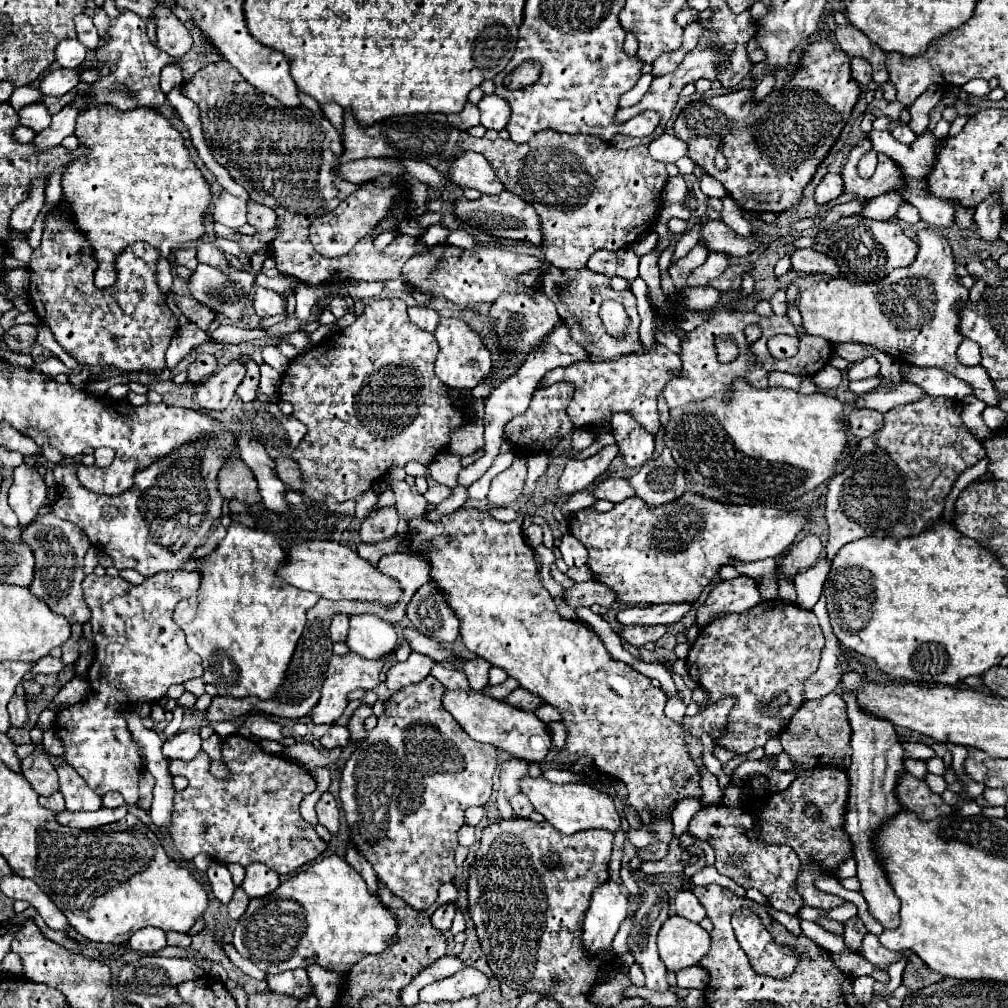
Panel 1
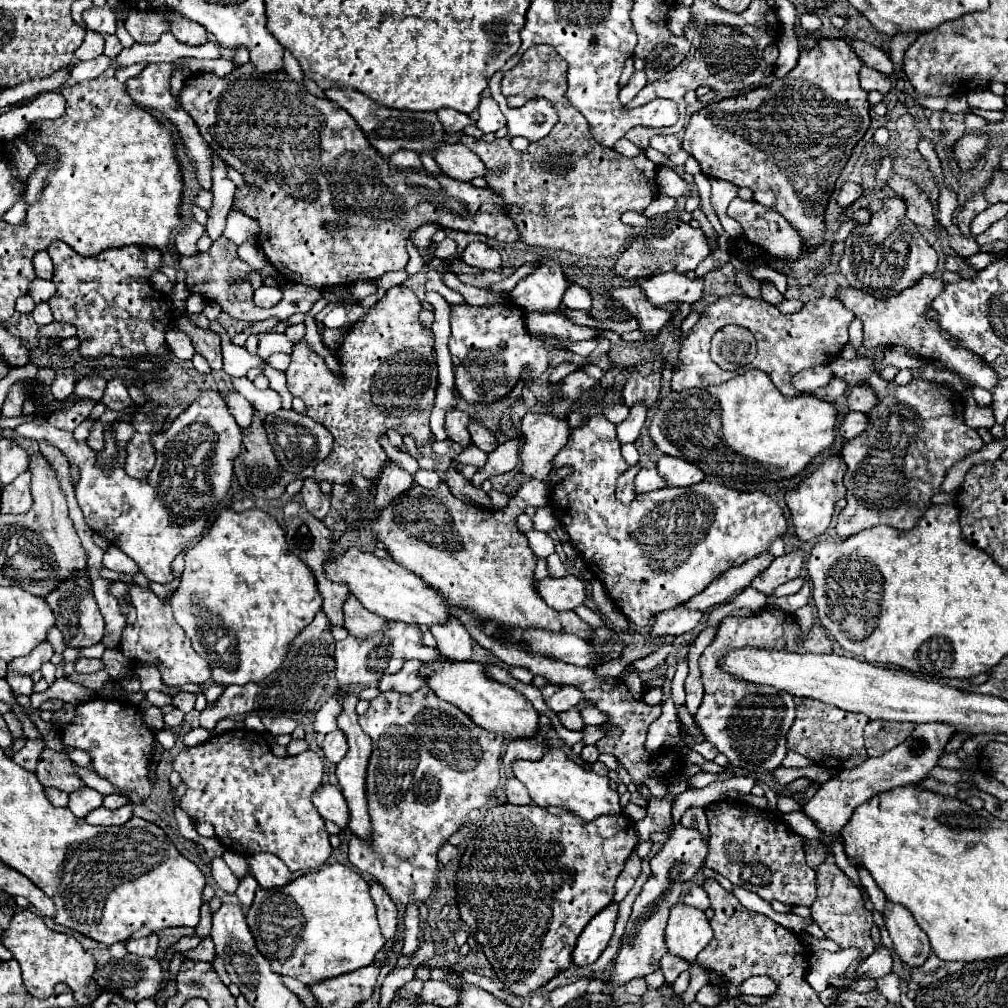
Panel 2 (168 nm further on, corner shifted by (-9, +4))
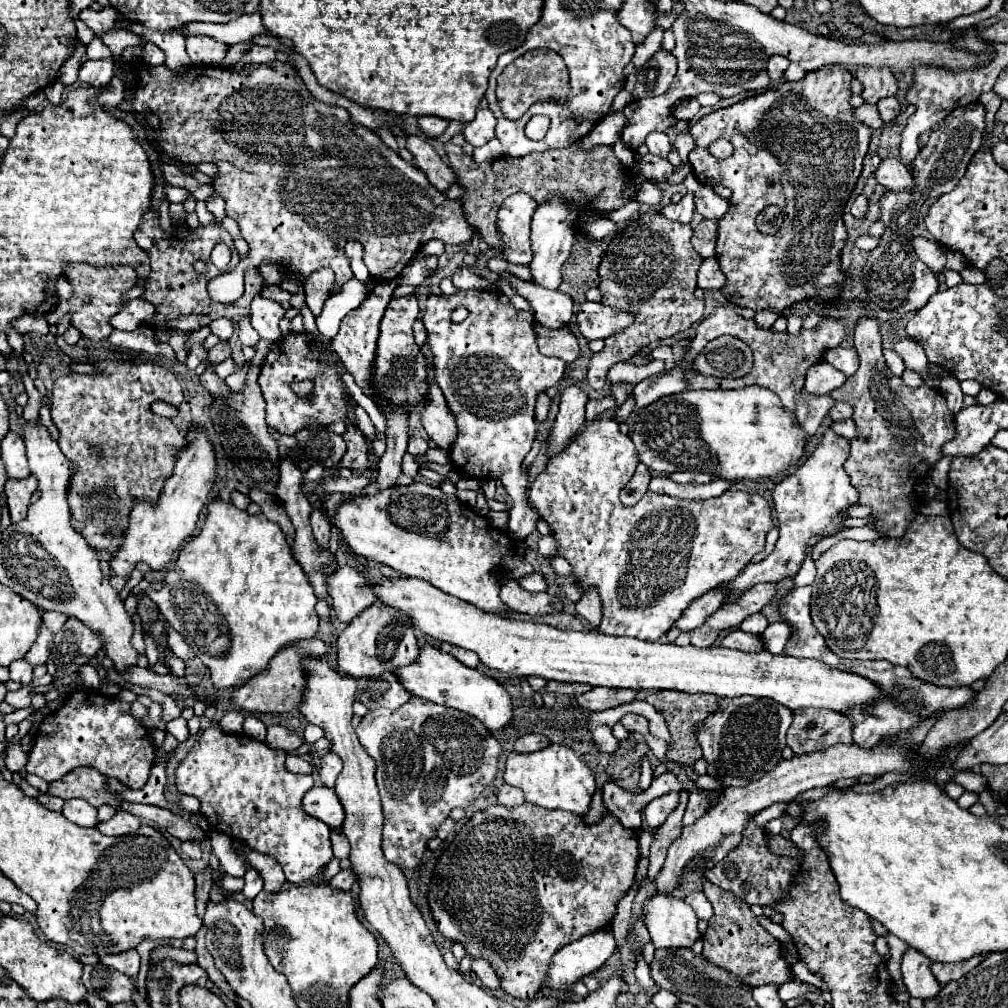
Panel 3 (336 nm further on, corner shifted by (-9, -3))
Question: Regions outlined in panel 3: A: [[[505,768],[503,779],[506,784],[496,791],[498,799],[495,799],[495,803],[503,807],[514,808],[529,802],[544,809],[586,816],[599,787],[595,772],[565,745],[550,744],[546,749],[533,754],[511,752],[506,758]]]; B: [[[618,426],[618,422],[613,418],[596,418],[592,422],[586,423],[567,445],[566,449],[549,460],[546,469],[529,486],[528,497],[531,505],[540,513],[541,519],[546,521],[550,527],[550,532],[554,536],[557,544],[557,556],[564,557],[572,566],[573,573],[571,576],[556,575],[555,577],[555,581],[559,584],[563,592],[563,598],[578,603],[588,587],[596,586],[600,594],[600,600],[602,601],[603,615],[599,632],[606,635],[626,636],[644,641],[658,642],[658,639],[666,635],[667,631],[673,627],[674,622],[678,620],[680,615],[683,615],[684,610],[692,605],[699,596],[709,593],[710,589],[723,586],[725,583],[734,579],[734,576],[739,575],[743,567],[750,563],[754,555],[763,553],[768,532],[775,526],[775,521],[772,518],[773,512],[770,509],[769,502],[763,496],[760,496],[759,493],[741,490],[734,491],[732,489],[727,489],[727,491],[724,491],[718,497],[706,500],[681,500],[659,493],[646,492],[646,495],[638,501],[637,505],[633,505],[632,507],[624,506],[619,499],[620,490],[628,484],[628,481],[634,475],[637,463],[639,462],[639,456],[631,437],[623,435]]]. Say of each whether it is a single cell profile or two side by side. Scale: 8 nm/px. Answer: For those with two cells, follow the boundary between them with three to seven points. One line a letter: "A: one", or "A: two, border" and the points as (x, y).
A: two, border (506, 784), (517, 786), (522, 791), (525, 801)
B: one

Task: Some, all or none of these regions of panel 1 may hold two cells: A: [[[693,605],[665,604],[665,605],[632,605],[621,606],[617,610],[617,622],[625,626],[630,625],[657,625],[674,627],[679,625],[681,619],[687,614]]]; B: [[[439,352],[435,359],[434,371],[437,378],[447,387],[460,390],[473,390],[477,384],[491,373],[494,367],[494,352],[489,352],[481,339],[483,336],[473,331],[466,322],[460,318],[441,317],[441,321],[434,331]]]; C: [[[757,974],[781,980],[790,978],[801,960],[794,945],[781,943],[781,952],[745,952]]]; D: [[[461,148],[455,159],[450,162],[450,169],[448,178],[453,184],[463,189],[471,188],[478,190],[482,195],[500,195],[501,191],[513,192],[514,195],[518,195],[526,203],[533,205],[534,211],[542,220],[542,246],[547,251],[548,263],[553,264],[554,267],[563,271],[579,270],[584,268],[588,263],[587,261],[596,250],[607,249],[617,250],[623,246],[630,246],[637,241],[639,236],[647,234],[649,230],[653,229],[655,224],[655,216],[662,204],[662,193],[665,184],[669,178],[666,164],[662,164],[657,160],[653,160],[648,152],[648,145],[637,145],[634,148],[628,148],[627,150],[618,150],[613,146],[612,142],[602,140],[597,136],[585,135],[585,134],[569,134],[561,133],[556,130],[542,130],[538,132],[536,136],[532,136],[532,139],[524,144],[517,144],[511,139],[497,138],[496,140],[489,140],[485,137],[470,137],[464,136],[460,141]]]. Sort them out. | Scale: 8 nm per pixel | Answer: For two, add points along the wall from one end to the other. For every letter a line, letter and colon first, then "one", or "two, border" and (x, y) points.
A: one
B: one
C: one
D: two, border (460, 150), (472, 150), (480, 153), (488, 162), (505, 190)

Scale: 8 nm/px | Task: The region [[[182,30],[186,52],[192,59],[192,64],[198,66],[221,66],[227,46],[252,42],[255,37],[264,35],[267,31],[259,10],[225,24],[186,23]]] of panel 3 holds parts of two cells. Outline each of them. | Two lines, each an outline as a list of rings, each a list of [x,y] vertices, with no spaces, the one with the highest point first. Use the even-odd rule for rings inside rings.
[[[259,10],[243,15],[232,22],[218,24],[212,22],[190,22],[182,26],[185,38],[207,36],[231,46],[241,42],[252,42],[255,37],[264,35],[266,27],[262,24]]]
[[[207,36],[185,38],[185,49],[193,65],[221,66],[227,44]]]

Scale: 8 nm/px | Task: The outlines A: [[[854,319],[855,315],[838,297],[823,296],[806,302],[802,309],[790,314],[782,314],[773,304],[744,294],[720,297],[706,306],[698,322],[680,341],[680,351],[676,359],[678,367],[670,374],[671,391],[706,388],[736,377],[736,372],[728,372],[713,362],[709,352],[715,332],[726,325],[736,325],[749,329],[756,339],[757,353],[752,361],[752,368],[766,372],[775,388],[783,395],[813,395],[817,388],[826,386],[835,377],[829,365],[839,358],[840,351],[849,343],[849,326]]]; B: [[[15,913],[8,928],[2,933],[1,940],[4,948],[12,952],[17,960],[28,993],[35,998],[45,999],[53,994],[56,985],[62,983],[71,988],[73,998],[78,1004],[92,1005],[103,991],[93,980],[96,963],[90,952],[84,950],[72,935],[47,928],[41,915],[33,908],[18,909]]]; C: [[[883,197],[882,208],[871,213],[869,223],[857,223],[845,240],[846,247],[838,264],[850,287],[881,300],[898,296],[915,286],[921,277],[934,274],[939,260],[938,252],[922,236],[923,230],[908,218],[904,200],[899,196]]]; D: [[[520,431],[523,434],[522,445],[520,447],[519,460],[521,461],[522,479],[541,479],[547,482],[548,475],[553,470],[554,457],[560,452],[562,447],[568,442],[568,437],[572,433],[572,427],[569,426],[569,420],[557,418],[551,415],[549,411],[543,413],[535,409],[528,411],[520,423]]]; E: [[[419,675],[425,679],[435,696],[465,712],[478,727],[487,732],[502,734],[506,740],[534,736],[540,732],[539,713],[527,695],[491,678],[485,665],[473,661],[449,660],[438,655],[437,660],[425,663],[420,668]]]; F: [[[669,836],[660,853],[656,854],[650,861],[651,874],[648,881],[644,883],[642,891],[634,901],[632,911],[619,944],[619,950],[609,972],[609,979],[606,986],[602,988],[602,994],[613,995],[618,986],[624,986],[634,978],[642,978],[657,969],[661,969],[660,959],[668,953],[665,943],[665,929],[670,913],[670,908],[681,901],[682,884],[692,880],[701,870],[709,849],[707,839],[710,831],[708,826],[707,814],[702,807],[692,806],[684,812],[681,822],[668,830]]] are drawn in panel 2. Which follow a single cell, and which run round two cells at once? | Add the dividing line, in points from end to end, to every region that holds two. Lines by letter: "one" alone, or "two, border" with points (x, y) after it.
A: two, border (828, 365), (826, 363), (817, 363), (809, 368), (801, 369), (791, 381), (801, 392)
B: one
C: one
D: one
E: one
F: two, border (679, 822), (682, 826), (693, 827), (707, 836)

